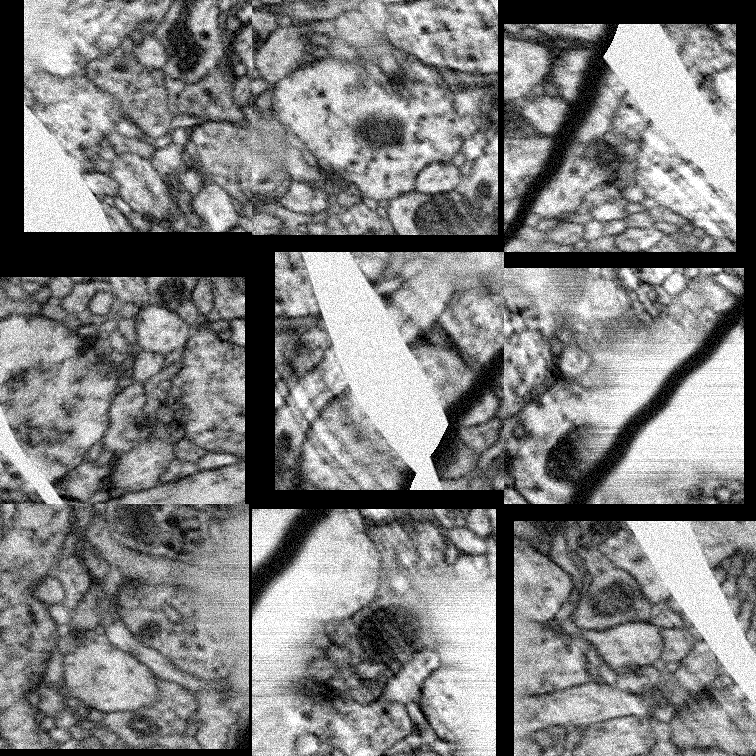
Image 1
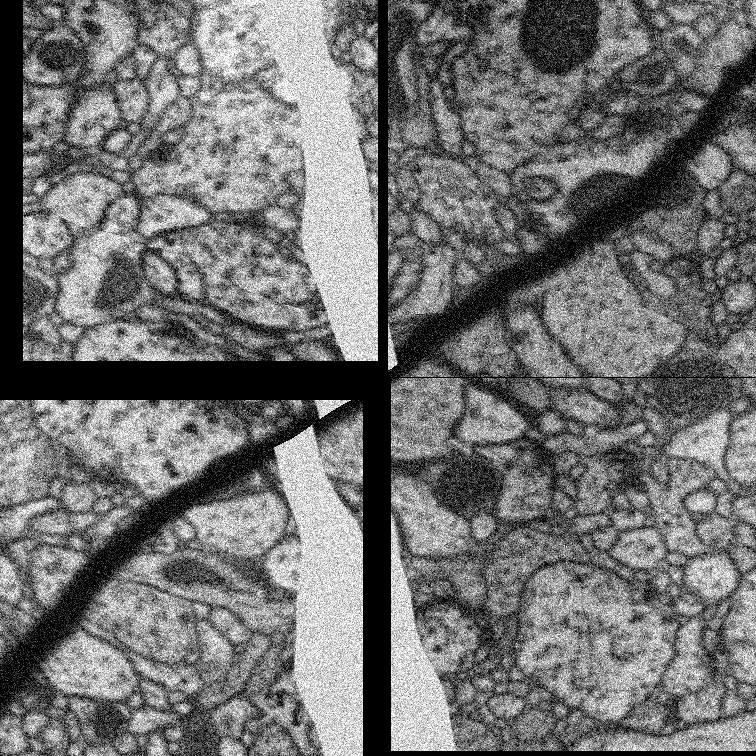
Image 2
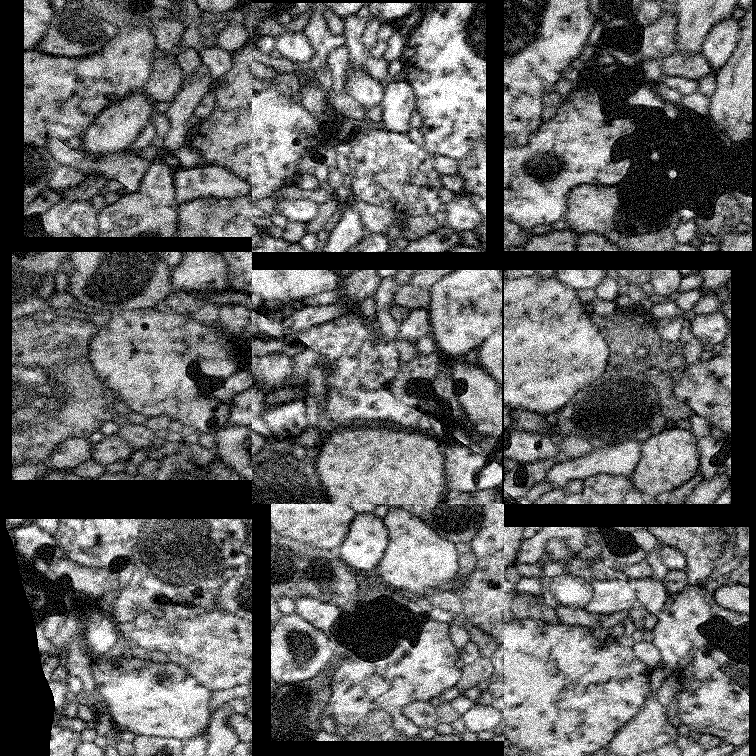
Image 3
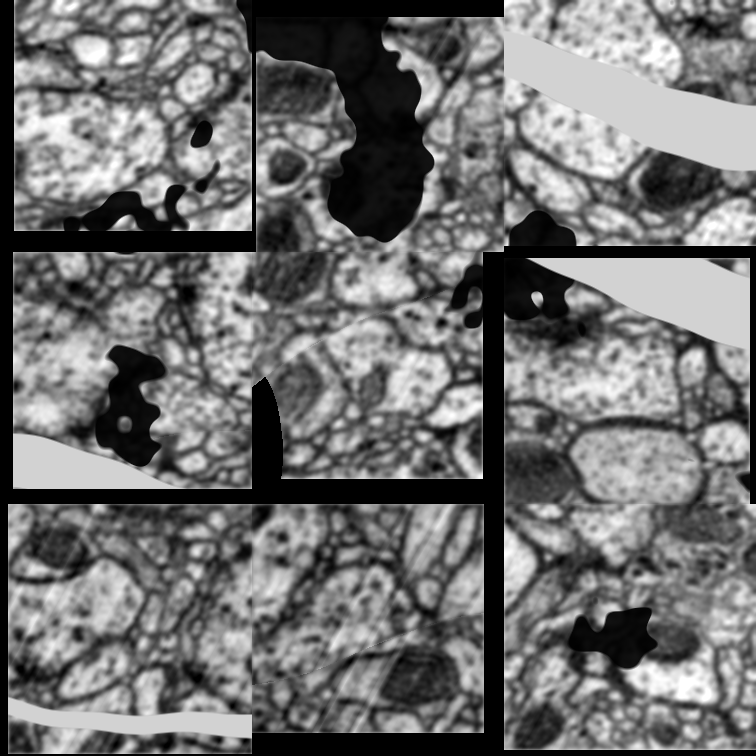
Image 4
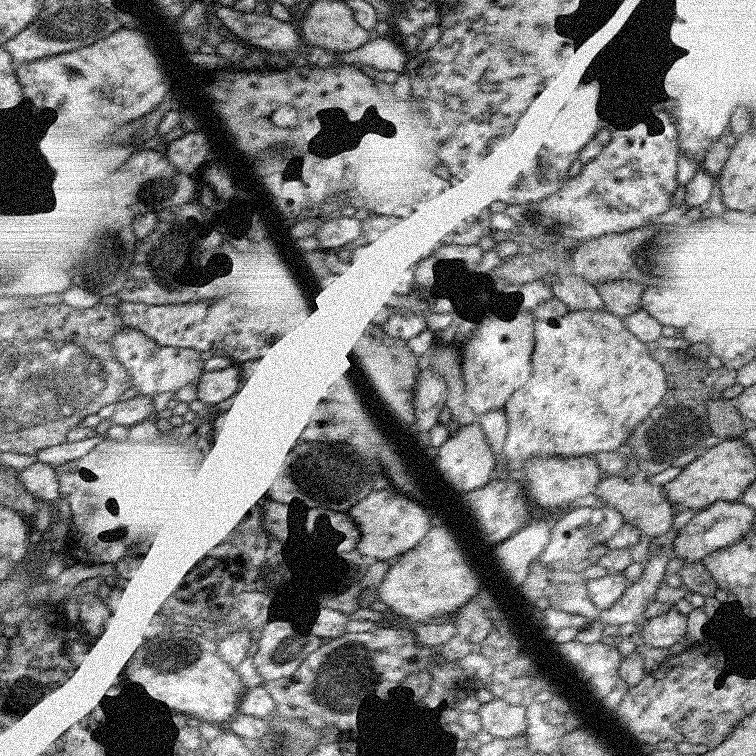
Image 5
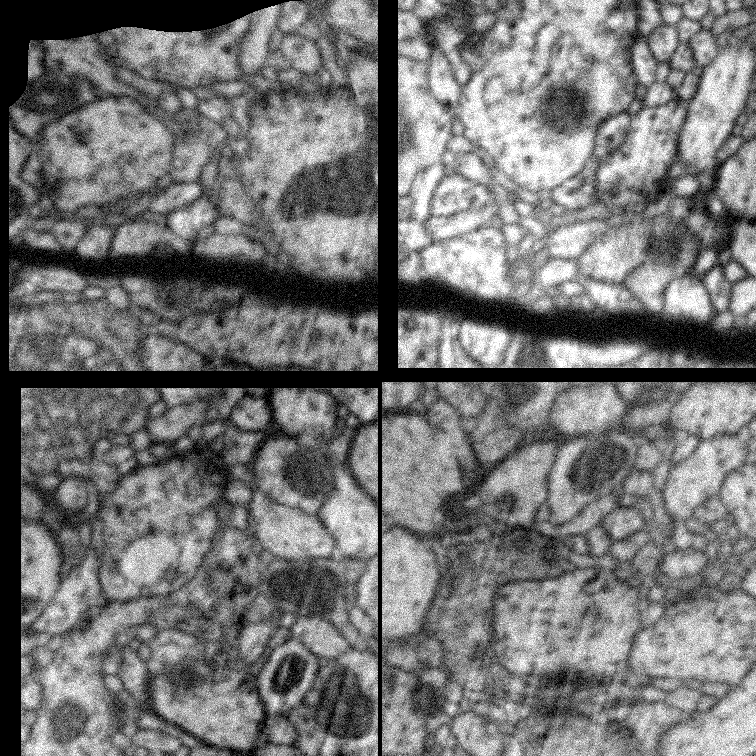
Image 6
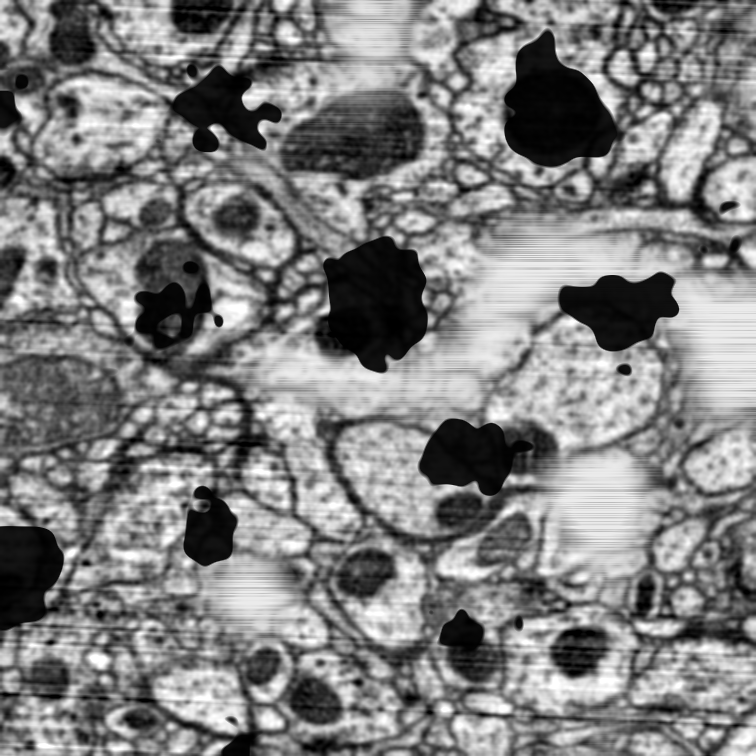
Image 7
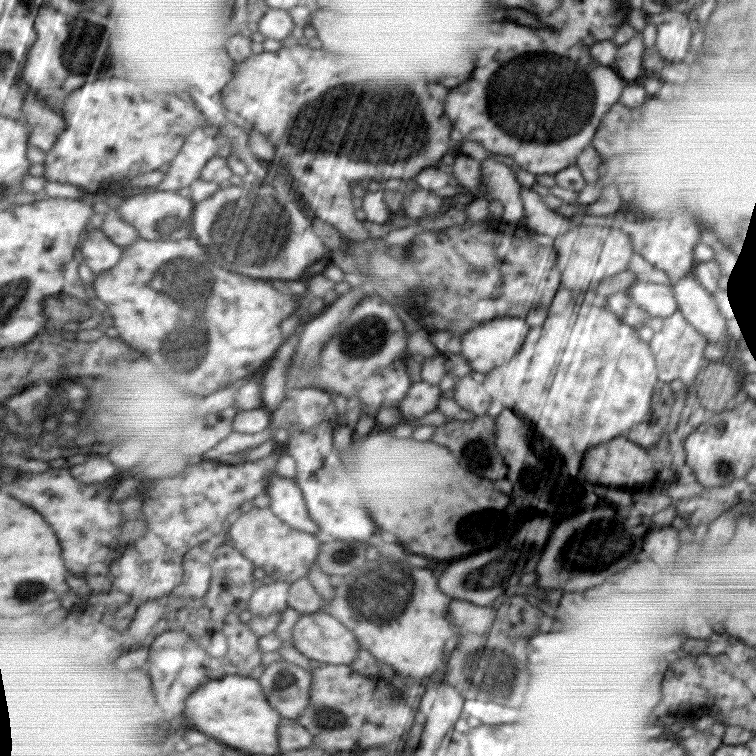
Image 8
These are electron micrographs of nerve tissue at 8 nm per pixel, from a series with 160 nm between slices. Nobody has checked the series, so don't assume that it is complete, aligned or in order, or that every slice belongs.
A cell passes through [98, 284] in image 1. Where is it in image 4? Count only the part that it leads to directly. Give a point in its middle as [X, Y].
[130, 51]

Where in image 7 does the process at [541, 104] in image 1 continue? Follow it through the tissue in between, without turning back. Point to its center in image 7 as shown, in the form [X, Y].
[291, 416]

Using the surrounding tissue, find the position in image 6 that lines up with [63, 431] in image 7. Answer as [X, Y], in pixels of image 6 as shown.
[91, 428]

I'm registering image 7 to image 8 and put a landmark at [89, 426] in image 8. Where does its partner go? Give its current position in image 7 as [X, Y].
[78, 414]

